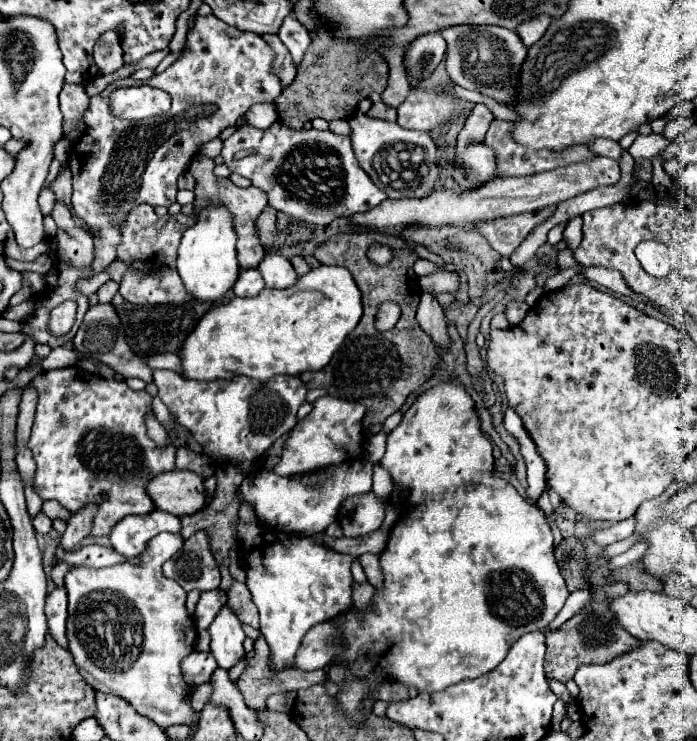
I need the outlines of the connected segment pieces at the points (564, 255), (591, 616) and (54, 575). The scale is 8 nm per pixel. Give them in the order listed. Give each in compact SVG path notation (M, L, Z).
M570 248L560 250L560 252L558 252L558 256L556 256L556 266L558 266L558 270L576 268L576 266L578 266L578 262L576 262L576 258L574 258L574 252L572 252Z
M616 582L606 588L592 588L592 600L586 604L574 618L570 618L564 626L560 626L556 632L546 632L546 662L544 672L548 678L568 682L572 680L576 668L580 664L604 664L604 660L612 660L612 656L618 656L620 652L626 652L626 648L636 648L640 642L624 632L612 620L612 612L608 612L608 600L612 596L620 596L628 590L628 584Z
M60 561L51 569L51 578L56 586L61 587L64 585L65 575L70 568L71 565L64 561Z

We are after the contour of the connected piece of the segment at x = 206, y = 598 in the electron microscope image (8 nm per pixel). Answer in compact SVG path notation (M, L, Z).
M220 588L200 594L200 600L198 600L196 612L194 612L194 620L196 620L198 630L208 628L208 624L214 620L218 608L222 608L224 602L226 602L226 592L220 590Z

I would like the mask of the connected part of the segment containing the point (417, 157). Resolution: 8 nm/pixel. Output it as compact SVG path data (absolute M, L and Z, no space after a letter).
M354 112L348 118L348 124L352 128L352 148L360 168L378 188L384 190L388 198L424 198L434 190L438 180L438 146L428 132L406 130L396 122L374 120L362 112Z

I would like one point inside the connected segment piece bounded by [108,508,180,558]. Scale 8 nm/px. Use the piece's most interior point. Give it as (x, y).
(129, 536)

